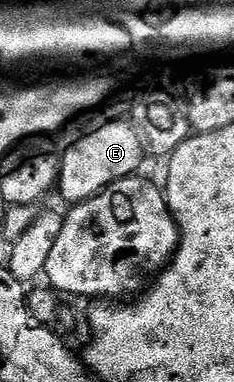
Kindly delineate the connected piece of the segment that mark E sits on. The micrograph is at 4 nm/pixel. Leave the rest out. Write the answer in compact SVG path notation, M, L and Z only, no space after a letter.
M129 121L102 126L60 154L57 193L62 193L63 200L70 208L88 203L98 194L104 194L125 183L122 182L125 178L132 177L142 166L142 154L144 155L142 138Z

